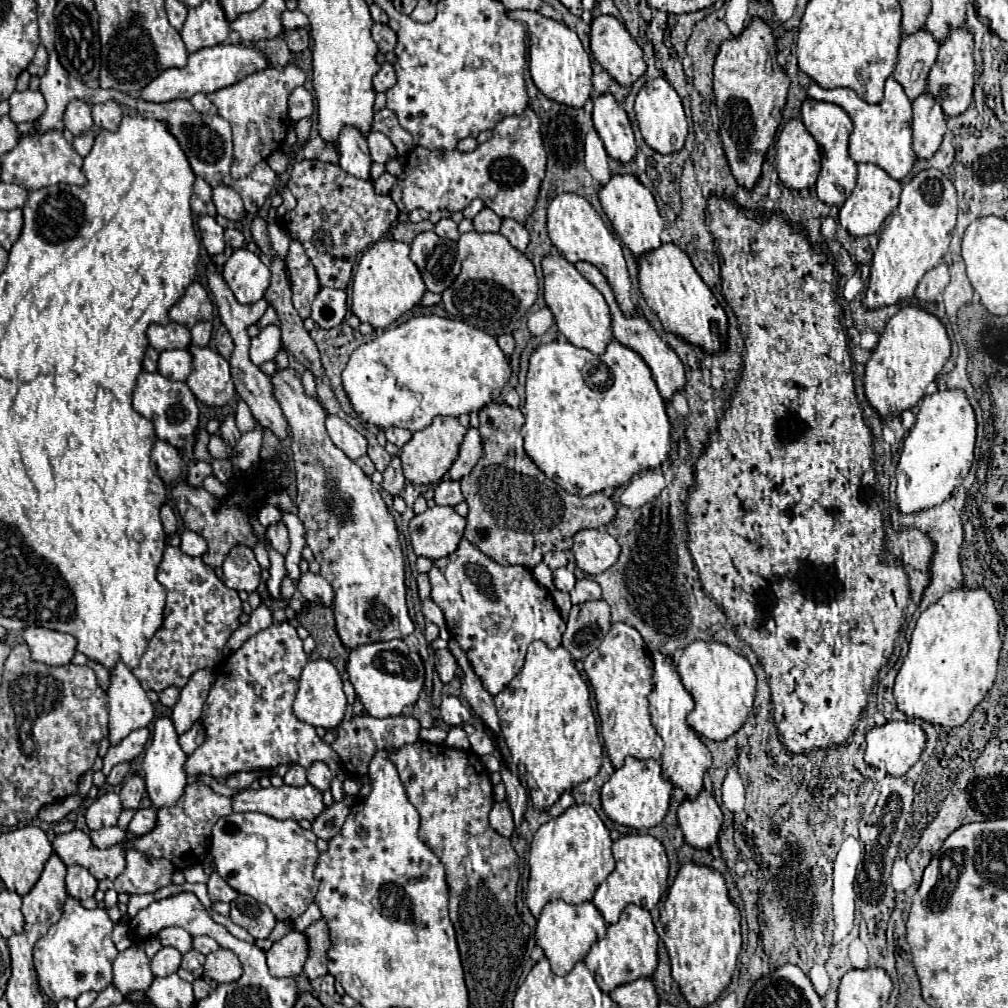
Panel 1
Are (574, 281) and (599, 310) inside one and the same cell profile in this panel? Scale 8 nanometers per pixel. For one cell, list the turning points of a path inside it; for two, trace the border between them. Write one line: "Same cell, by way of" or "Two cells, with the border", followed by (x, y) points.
Same cell, by way of (584, 298)

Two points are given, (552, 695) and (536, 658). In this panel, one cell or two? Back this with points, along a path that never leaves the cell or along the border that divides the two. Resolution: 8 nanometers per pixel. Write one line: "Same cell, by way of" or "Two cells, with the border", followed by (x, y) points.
Same cell, by way of (545, 678)

